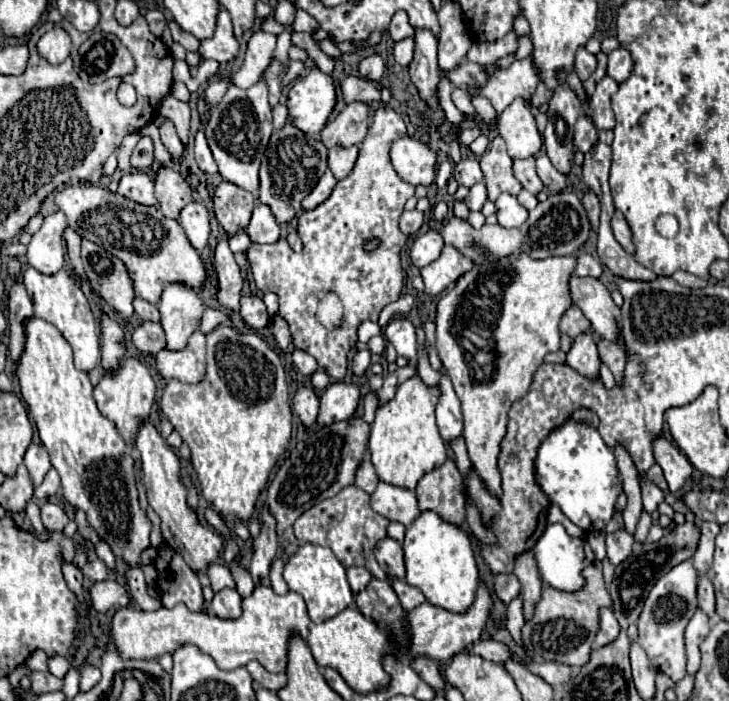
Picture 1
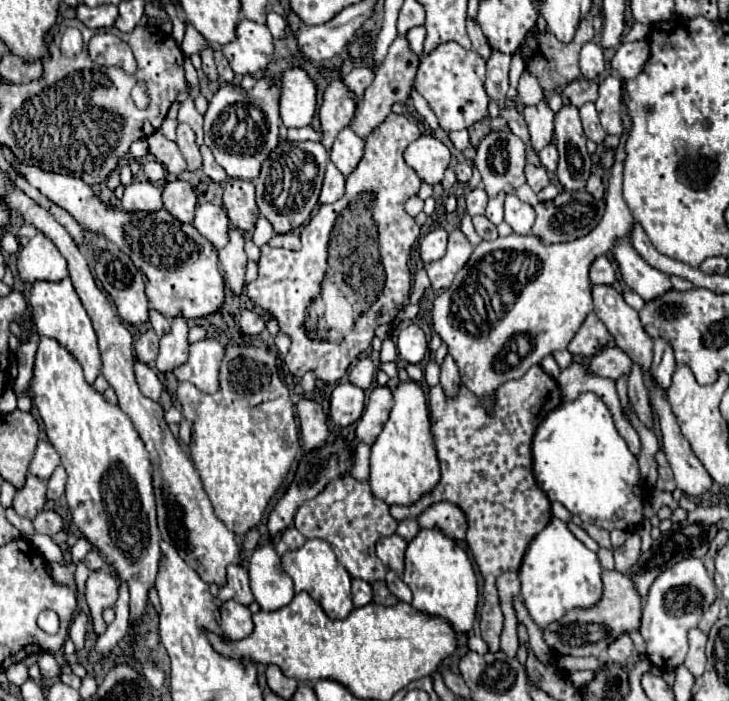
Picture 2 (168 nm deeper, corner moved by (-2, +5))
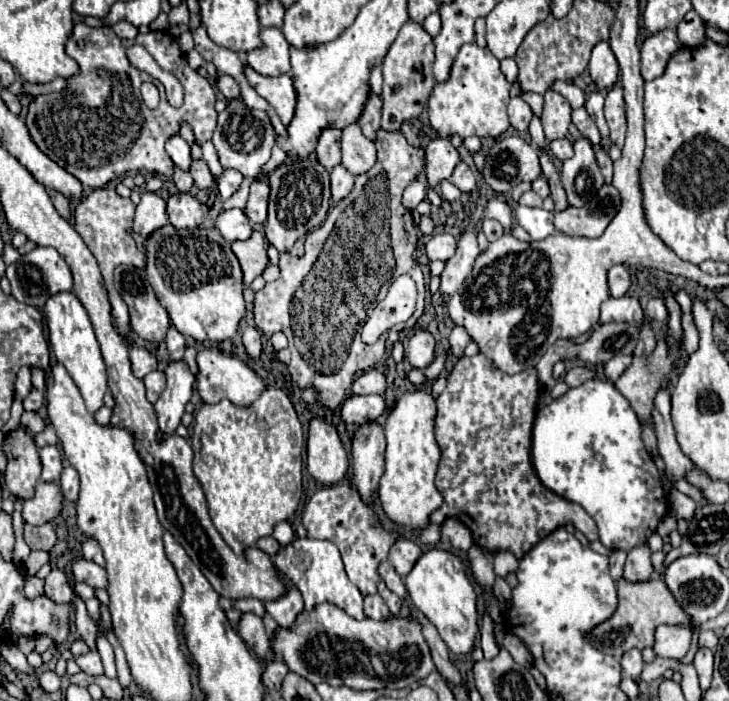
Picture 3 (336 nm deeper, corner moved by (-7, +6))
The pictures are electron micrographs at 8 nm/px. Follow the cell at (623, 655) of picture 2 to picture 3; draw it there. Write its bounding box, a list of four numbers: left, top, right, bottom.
[620,649,642,679]

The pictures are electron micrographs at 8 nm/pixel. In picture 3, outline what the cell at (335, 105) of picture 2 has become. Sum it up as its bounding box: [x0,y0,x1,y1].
[316,127,342,169]

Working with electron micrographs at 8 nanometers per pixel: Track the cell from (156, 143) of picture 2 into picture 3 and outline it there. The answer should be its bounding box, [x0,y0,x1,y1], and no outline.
[172,167,194,191]

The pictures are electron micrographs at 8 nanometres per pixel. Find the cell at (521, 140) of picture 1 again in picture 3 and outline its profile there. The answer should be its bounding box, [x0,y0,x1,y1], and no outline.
[540,91,570,141]

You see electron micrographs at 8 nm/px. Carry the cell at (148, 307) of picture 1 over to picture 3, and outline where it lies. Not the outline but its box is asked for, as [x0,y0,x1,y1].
[166,327,186,359]

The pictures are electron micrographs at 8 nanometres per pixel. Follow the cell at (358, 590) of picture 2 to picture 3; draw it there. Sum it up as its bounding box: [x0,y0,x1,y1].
[364,593,390,619]

